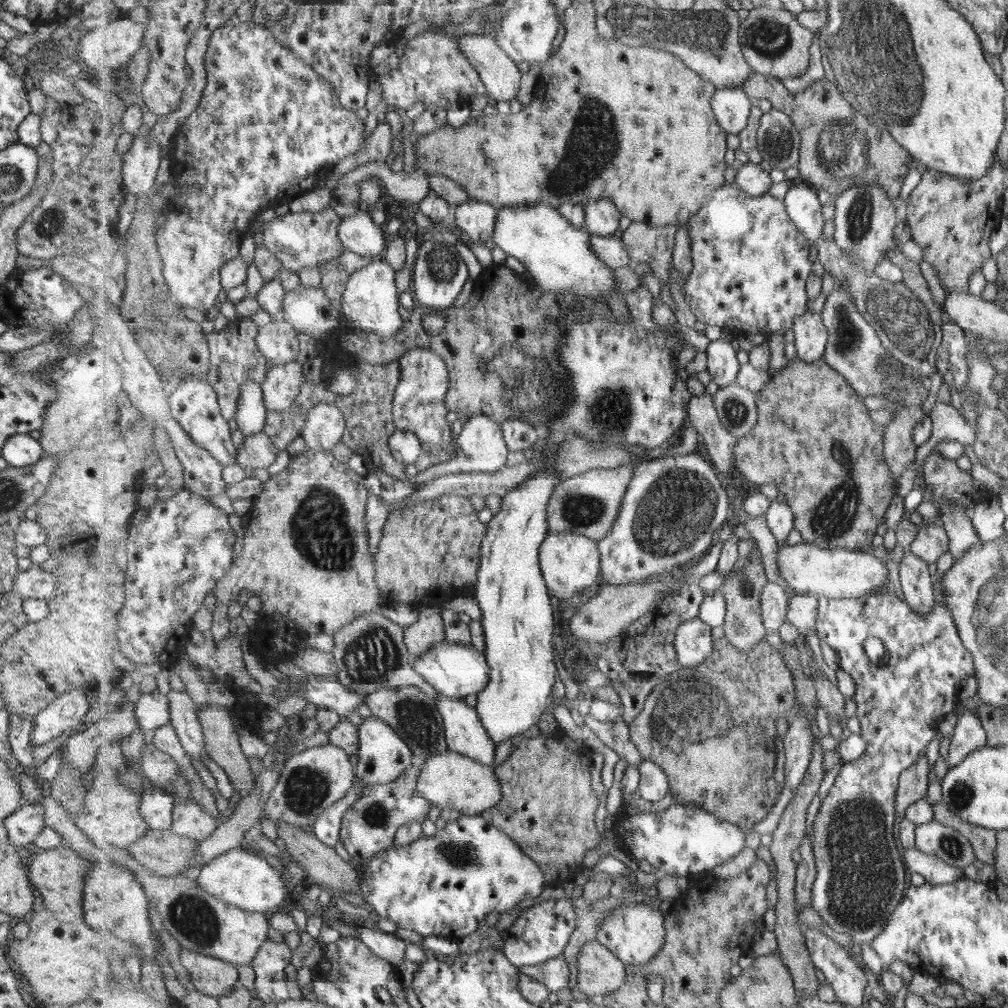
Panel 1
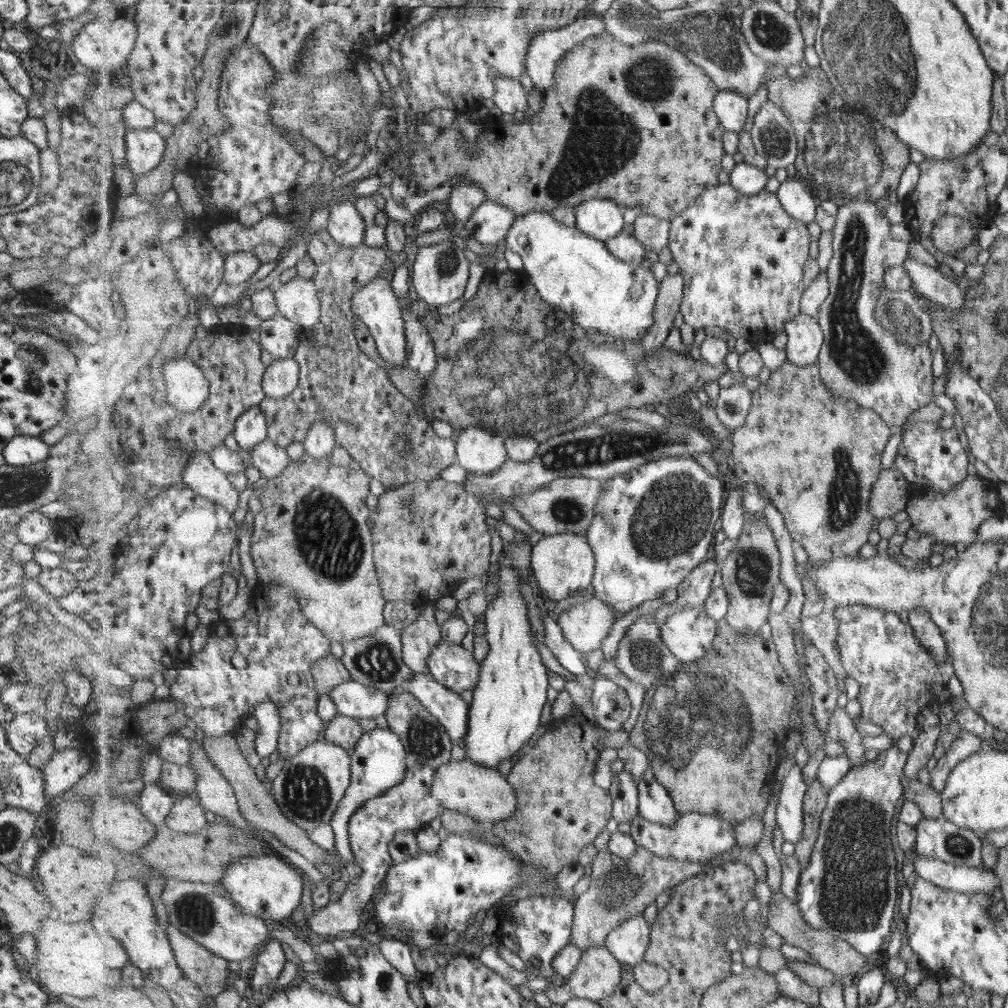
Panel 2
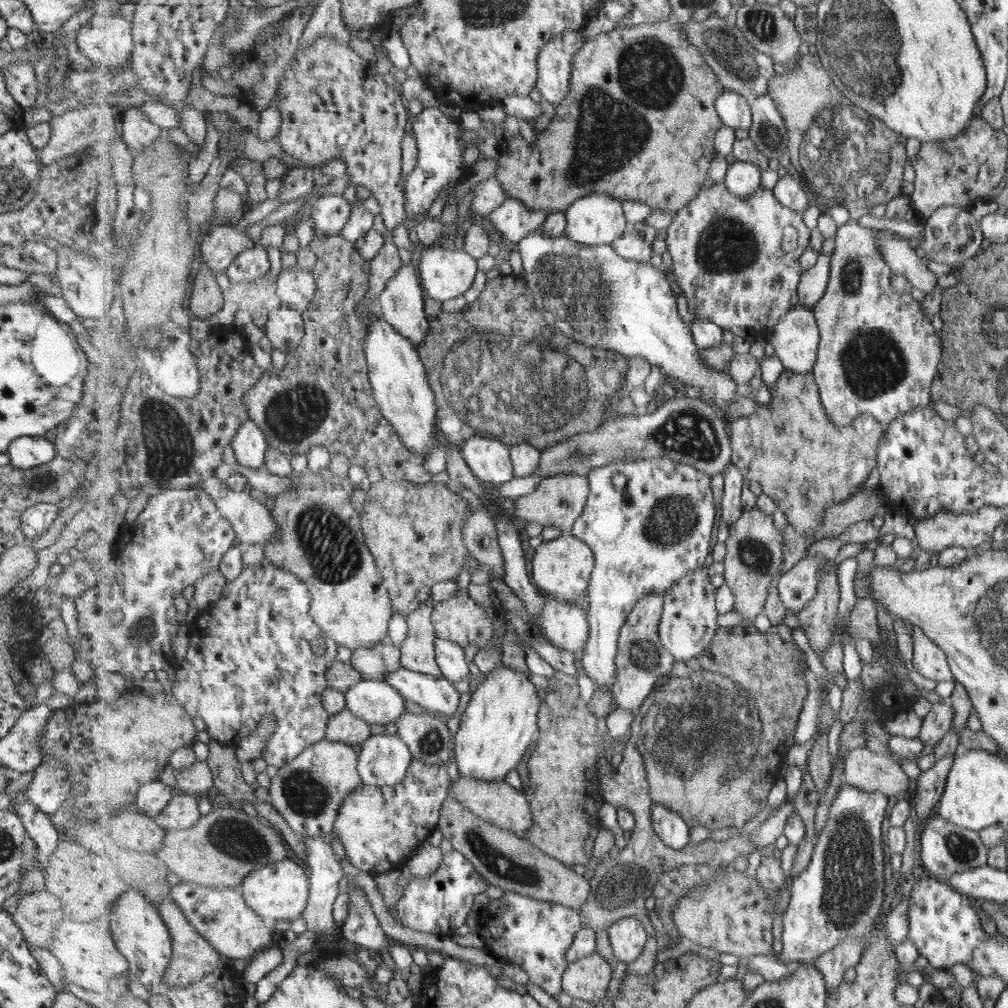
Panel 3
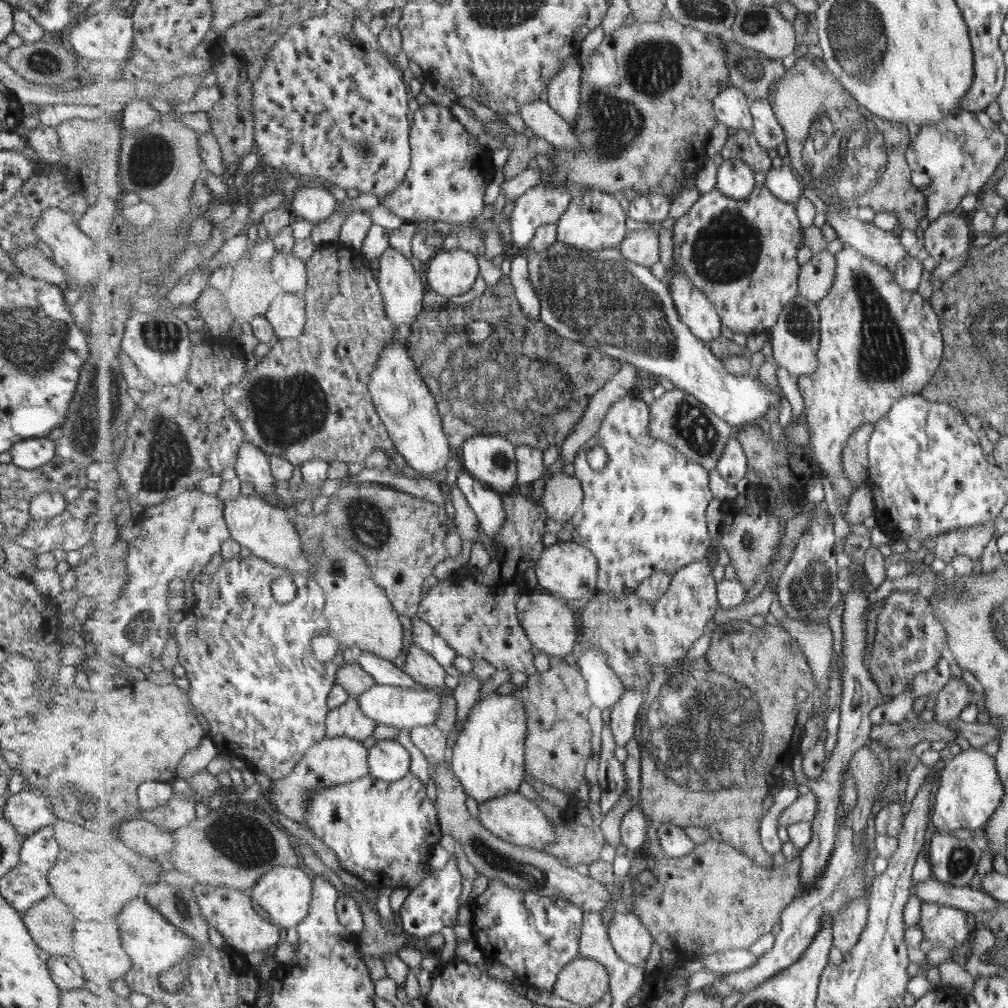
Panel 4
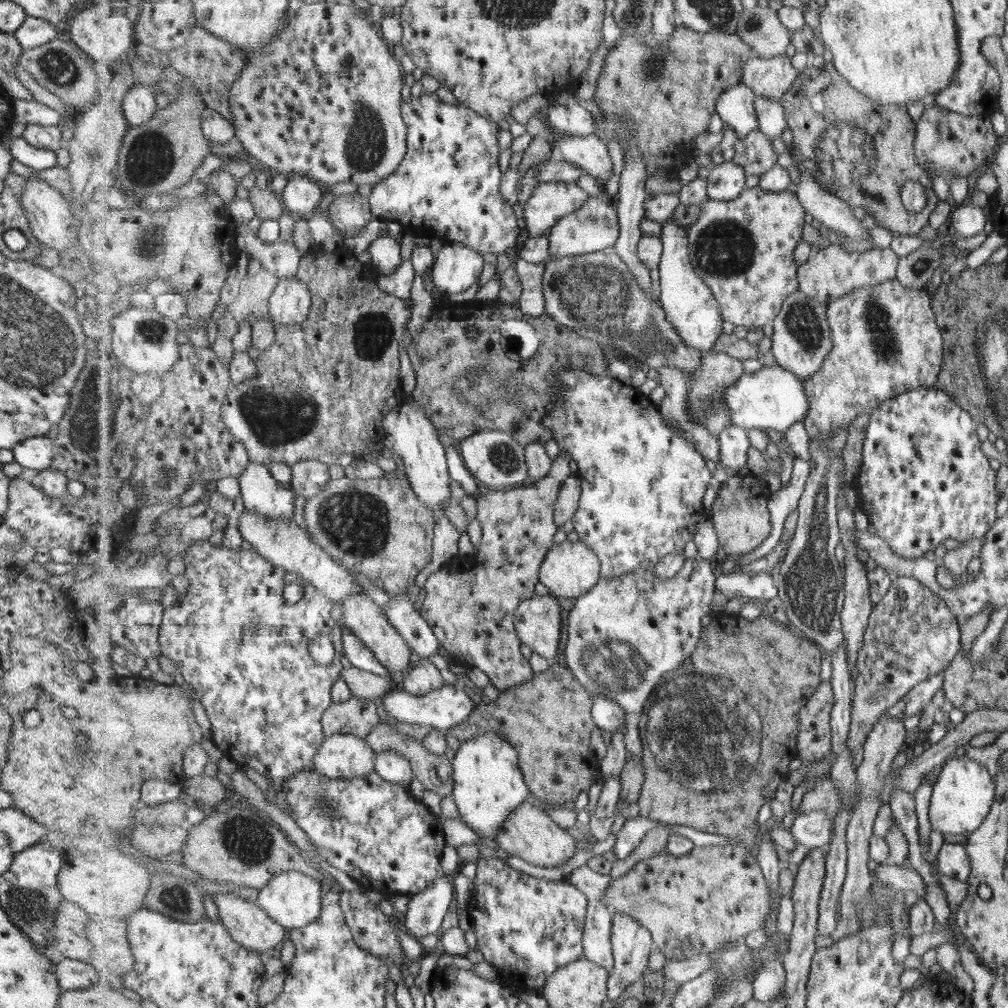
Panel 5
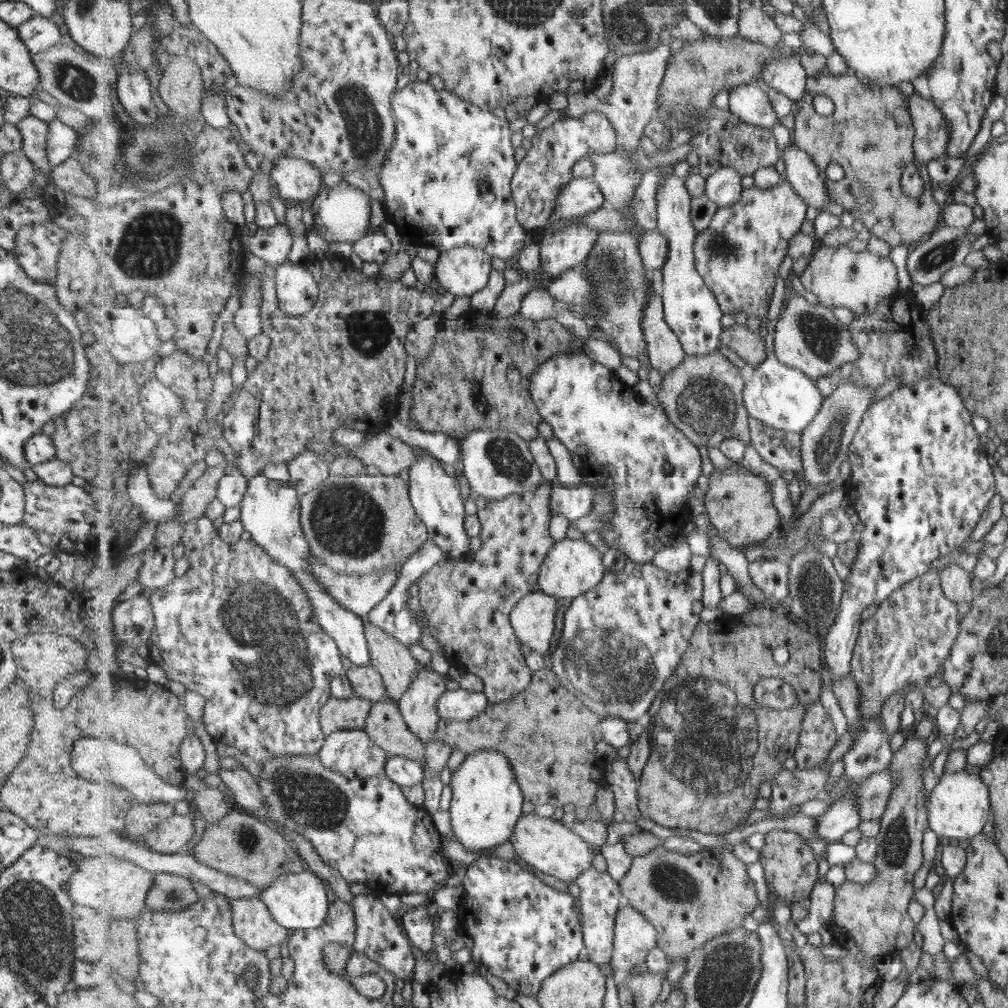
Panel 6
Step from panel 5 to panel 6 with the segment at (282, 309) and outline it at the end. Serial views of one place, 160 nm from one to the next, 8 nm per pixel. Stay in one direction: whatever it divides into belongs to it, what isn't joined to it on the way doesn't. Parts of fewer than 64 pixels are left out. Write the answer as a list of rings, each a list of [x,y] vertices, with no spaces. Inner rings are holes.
[[[283,263],[273,269],[276,294],[283,312],[294,318],[313,311],[321,289],[303,263]]]

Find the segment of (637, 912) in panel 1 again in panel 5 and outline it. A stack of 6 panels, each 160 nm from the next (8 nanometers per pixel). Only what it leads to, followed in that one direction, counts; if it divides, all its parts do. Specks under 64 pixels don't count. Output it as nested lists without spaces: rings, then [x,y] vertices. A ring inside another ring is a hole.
[[[615,912],[614,924],[612,928],[612,948],[614,949],[615,968],[610,974],[608,981],[608,1000],[615,1002],[620,997],[628,993],[628,990],[635,985],[639,985],[641,976],[648,972],[649,956],[657,947],[649,929],[641,925],[637,918],[625,914],[625,912]]]

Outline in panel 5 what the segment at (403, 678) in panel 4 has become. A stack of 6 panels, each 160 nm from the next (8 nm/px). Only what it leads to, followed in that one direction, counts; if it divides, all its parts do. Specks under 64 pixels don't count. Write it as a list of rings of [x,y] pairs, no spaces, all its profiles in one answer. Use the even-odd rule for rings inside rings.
[[[342,627],[345,656],[351,664],[367,672],[385,676],[391,680],[390,670],[378,659],[376,654],[350,628]]]

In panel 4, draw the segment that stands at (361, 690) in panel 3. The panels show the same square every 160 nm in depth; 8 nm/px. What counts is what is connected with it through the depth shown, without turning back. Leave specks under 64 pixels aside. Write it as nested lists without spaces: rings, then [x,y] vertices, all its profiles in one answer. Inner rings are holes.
[[[378,682],[357,697],[358,703],[361,704],[363,713],[375,719],[378,723],[388,726],[394,726],[406,729],[413,727],[434,725],[441,708],[441,697],[449,696],[451,693],[437,693],[435,690],[425,690],[418,688],[405,688],[399,686],[382,685]]]

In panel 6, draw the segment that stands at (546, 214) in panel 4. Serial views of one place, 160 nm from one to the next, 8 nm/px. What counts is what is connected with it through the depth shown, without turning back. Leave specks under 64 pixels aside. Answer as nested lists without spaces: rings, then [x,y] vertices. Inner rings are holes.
[[[593,176],[575,177],[562,188],[562,194],[558,196],[558,207],[550,216],[550,222],[565,224],[566,220],[572,220],[575,216],[583,216],[601,208],[606,201],[602,189]]]

